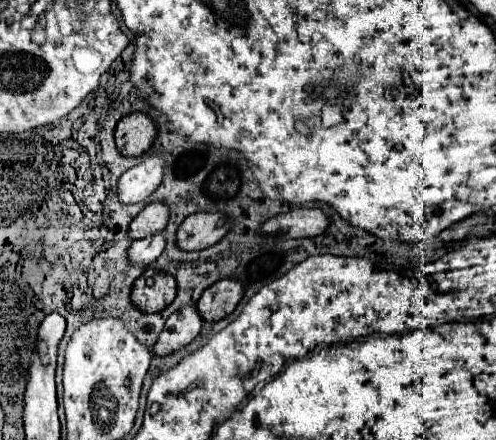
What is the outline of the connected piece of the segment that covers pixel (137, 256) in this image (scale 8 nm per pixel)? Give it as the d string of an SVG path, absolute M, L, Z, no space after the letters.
M158 233L158 235L146 237L146 239L132 241L130 251L128 251L128 259L132 265L148 267L160 257L162 251L164 251L164 237Z

